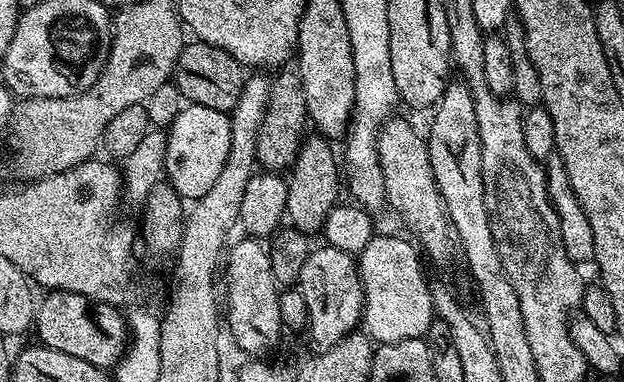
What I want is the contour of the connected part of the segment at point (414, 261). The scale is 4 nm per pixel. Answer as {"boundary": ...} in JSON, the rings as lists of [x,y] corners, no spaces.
{"boundary":[[[378,233],[359,256],[361,283],[365,289],[363,330],[377,344],[424,338],[435,321],[430,279],[425,278],[421,268],[423,260],[418,247],[408,237],[405,238]]]}

